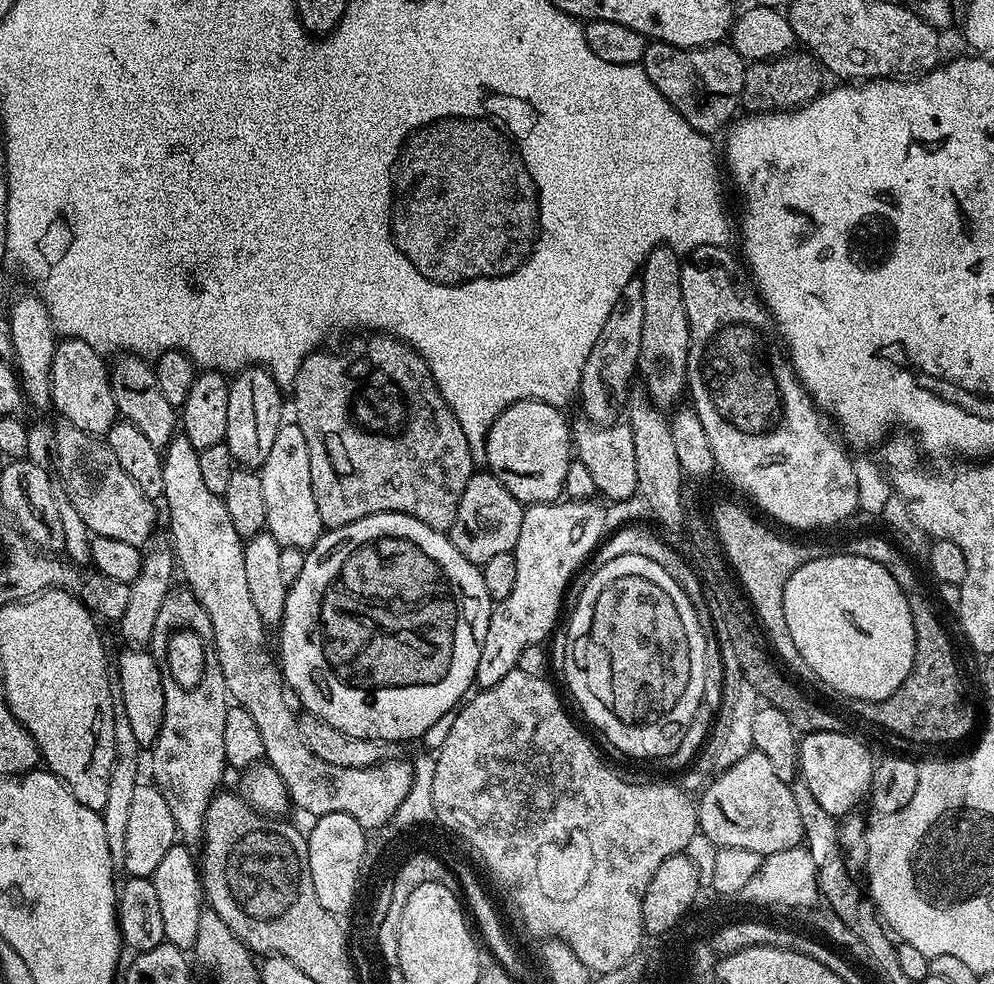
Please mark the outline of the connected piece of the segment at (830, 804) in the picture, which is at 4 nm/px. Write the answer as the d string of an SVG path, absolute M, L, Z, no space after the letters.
M809 732L800 741L799 775L810 788L814 799L835 818L843 818L860 804L860 799L869 795L872 787L874 759L868 748L856 736L842 732Z

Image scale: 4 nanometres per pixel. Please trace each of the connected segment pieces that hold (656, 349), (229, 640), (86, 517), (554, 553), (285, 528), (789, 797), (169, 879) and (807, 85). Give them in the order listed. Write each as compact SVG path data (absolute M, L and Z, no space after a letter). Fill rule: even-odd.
M661 246L644 259L644 266L638 279L642 282L643 317L642 346L640 347L639 375L644 375L644 388L649 401L661 410L671 409L681 403L688 386L688 319L686 306L682 302L681 253L667 246Z
M183 434L173 436L168 447L163 449L164 465L162 478L166 478L166 486L162 497L168 503L168 528L172 531L171 547L179 571L184 571L187 591L194 594L197 603L207 622L212 627L213 642L216 645L218 666L222 666L222 678L228 687L228 695L239 707L244 708L254 718L258 730L262 734L264 760L286 782L289 801L296 804L312 818L326 814L350 814L354 822L358 822L365 830L380 828L383 824L393 823L398 806L402 806L406 794L410 794L410 786L414 782L412 760L397 758L375 764L369 768L351 768L350 766L334 766L330 762L322 762L306 742L302 742L302 734L298 730L298 716L288 705L289 693L286 691L283 675L277 657L268 649L268 636L262 618L258 618L258 609L250 599L250 589L246 578L245 541L241 540L238 530L234 530L234 522L230 522L230 510L226 510L224 497L212 493L205 486L200 467L198 467L198 449L190 446Z
M60 422L52 448L56 451L55 475L93 537L118 538L118 542L130 542L130 546L143 549L156 528L157 505L145 498L138 486L134 486L134 478L122 470L107 439L78 430L78 426L73 424Z
M564 498L559 502L525 507L522 534L518 534L514 549L518 579L508 597L492 609L492 617L486 626L486 638L482 638L478 654L474 681L477 689L498 686L498 682L502 682L502 678L516 668L518 657L526 646L544 644L553 635L556 615L560 612L560 603L564 600L572 571L591 557L605 535L604 508L599 502L596 498Z
M295 422L281 423L278 434L274 438L274 447L266 462L258 470L262 482L262 495L266 497L266 530L281 548L313 548L322 534L322 525L318 518L318 502L314 502L314 486L310 486L310 450L306 450L306 438L302 438L302 430Z
M758 751L746 754L742 762L723 769L698 796L698 828L716 848L735 846L738 850L754 850L762 858L782 850L801 847L804 839L802 820L791 787L770 767L770 761Z
M176 843L162 862L158 862L158 870L150 877L154 891L158 893L158 907L162 914L162 930L167 943L185 950L195 949L198 938L198 921L206 911L206 895L202 883L202 872L198 860L192 857L193 849L183 843Z
M793 50L771 62L752 62L744 69L742 108L745 113L786 112L800 108L821 95L825 73L819 60L804 50Z

